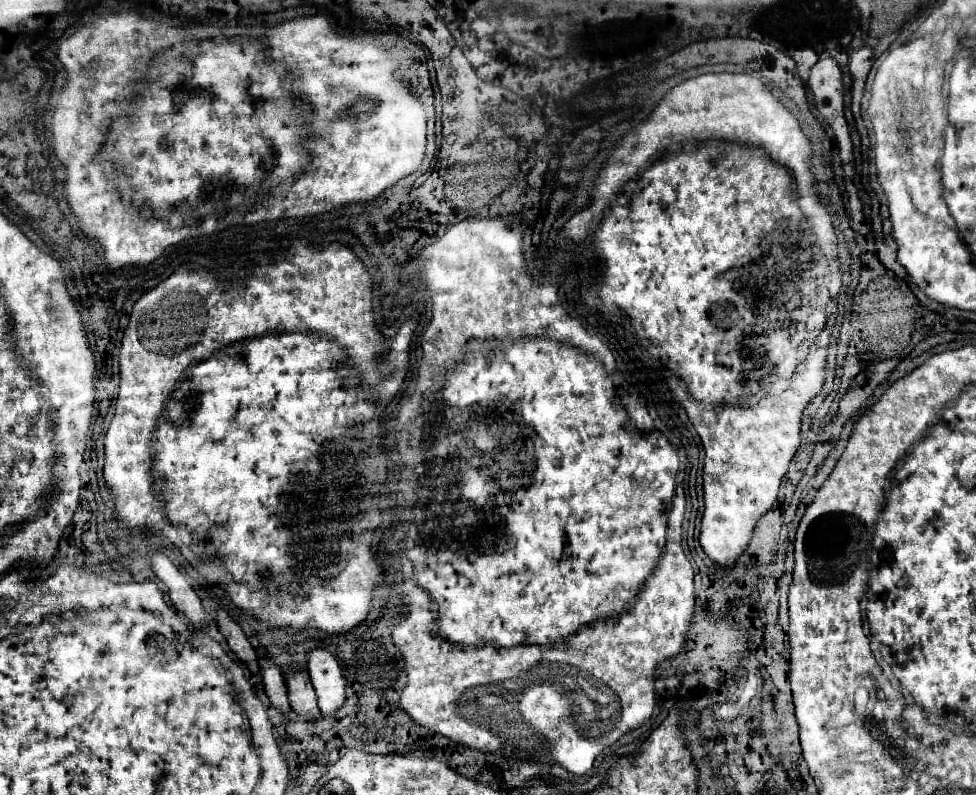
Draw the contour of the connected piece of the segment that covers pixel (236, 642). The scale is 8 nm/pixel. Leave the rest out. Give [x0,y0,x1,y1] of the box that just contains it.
[215,610,259,672]

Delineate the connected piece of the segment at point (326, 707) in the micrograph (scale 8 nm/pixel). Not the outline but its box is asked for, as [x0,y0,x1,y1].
[307,646,345,714]

